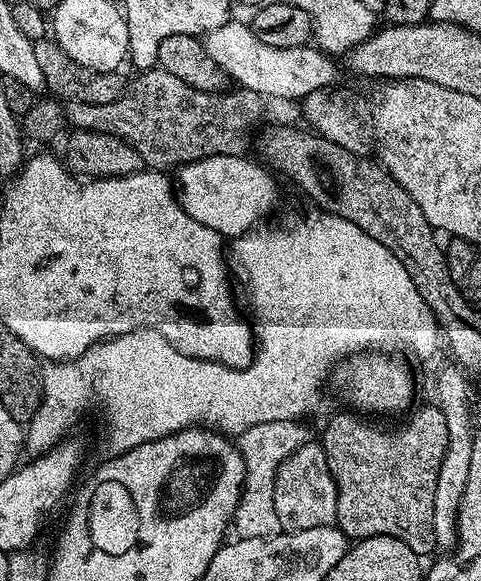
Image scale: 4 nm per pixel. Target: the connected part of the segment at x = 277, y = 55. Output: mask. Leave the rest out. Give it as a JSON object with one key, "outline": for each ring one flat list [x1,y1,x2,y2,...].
{"outline":[[228,21,213,28,205,36,209,57,227,74,228,80,235,79,244,91,255,91,261,96,275,99,301,101,309,93,330,88,335,79,336,63,318,46,306,45,297,48,278,48,267,45,246,23]]}

